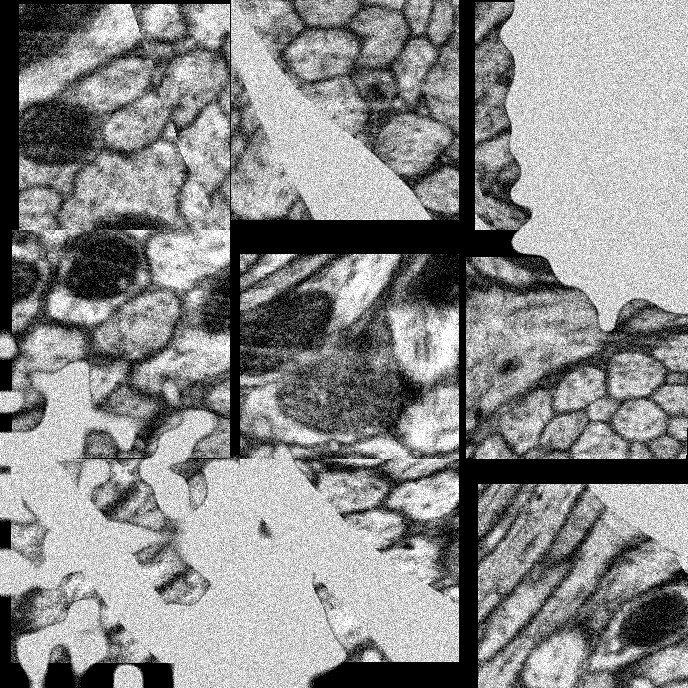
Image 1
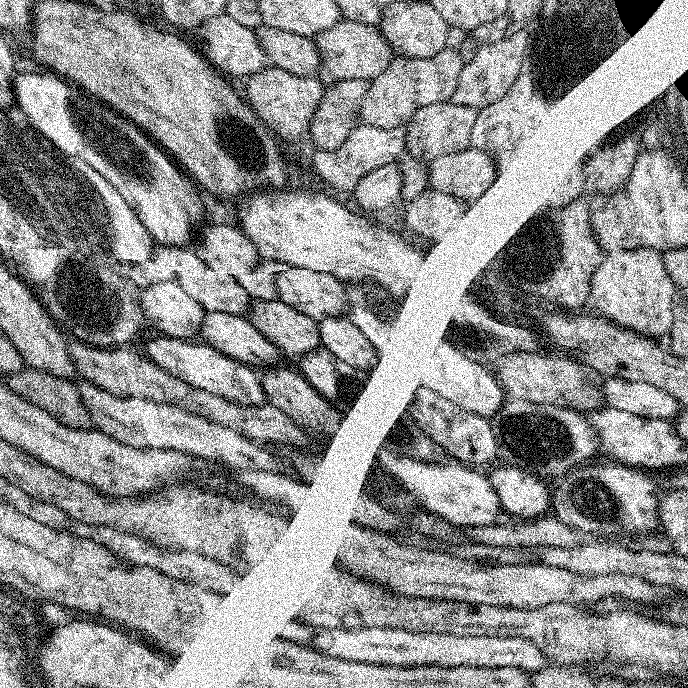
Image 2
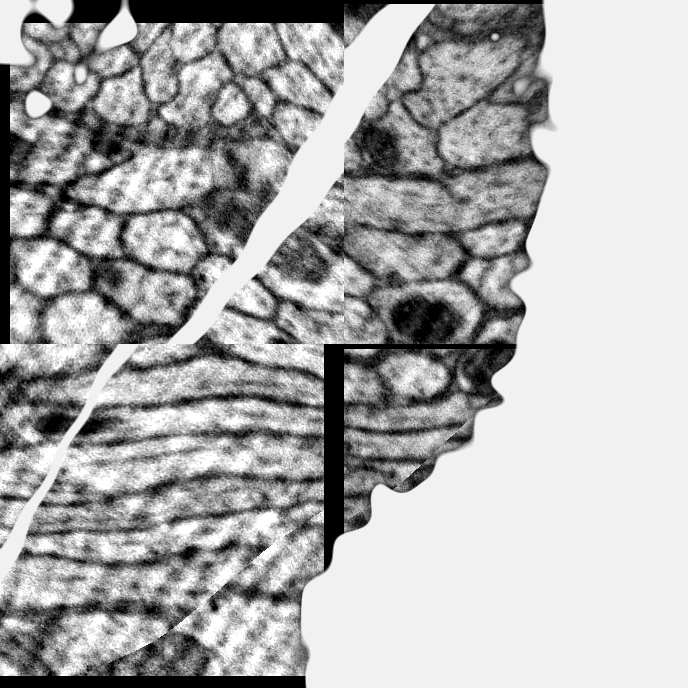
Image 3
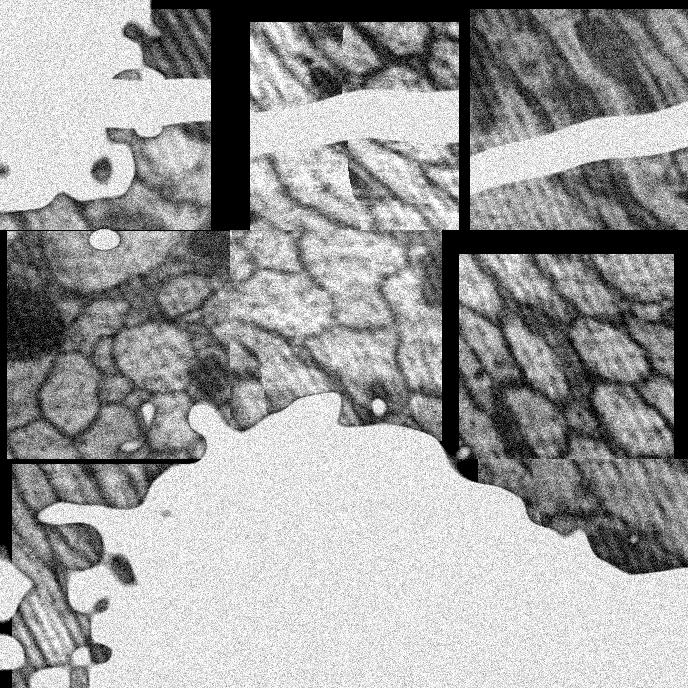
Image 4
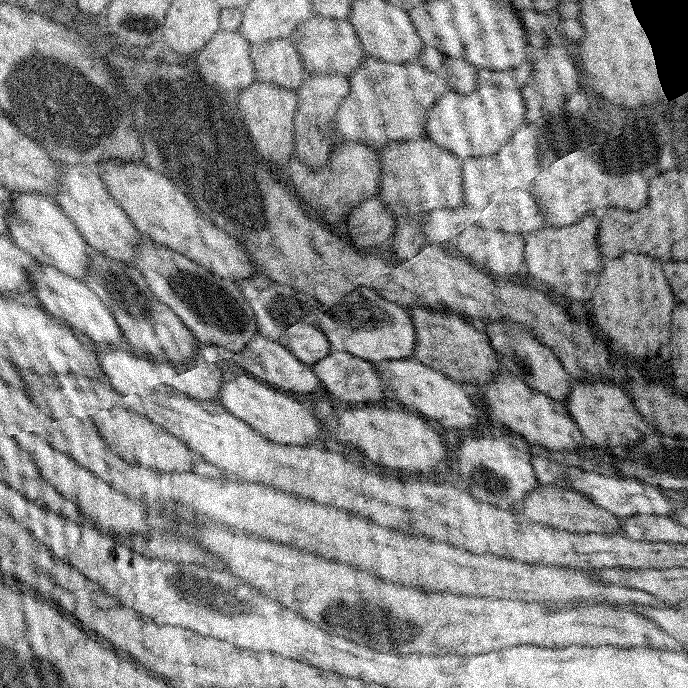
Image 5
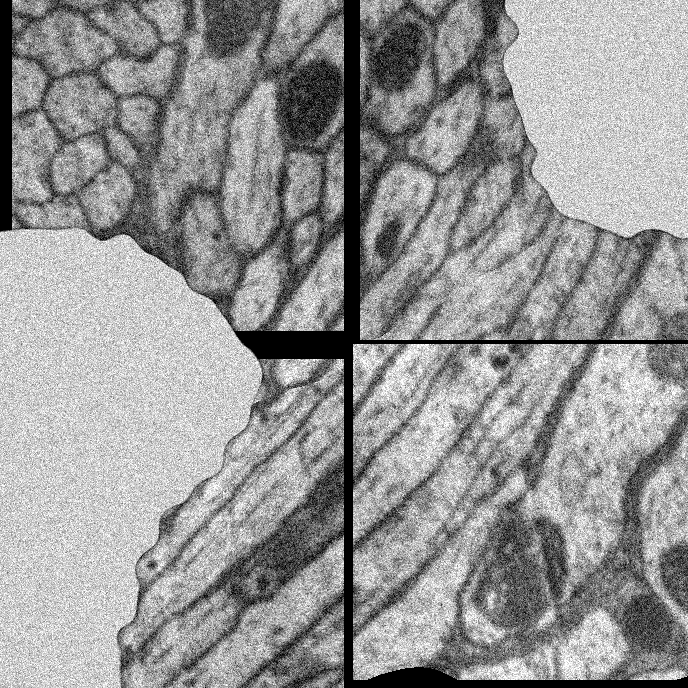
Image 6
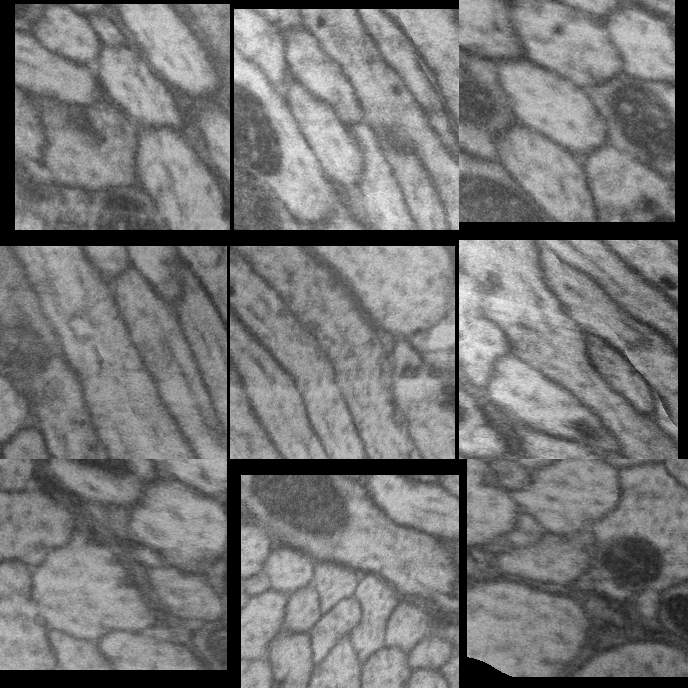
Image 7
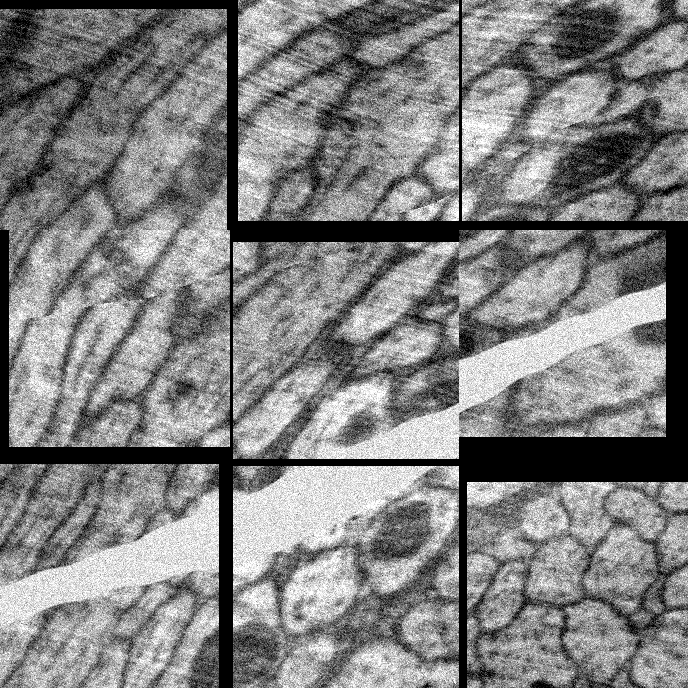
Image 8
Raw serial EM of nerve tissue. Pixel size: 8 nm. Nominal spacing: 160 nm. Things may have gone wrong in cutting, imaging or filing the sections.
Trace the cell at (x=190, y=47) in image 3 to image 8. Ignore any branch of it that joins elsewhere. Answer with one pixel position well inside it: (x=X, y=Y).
(x=622, y=570)

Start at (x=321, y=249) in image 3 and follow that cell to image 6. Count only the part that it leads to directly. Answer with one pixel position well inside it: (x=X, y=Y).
(x=250, y=201)

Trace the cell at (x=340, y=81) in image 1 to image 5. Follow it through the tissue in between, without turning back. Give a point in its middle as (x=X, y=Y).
(x=475, y=26)

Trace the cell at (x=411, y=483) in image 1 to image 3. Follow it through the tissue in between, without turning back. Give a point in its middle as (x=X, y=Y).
(x=93, y=230)

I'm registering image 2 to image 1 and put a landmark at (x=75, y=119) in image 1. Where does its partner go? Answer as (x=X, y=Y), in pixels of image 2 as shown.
(x=509, y=255)

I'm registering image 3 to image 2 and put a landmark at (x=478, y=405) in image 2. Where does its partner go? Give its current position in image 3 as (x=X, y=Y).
(x=374, y=302)

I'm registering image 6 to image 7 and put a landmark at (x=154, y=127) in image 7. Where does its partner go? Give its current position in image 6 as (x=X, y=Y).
(x=249, y=278)

